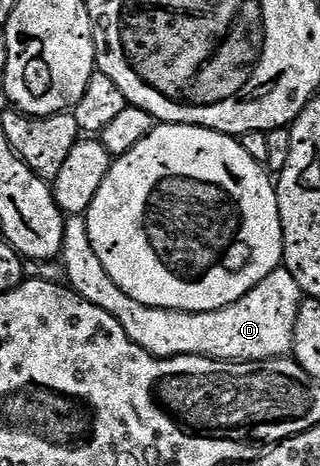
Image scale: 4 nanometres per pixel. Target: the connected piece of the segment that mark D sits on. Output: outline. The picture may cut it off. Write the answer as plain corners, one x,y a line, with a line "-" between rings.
85,214
66,219
60,263
66,266
69,286
81,299
87,299
92,305
112,313
130,340
153,355
209,355
212,359
253,361
291,354
296,317
304,296
292,273
285,269
268,273
268,277
264,277
264,281
257,283
247,295
240,297
240,301
219,311
192,315
188,311
149,307
128,297
128,293
124,293
124,289
120,289
116,281
108,277
104,265
100,265
100,257
96,257
96,249
92,249

